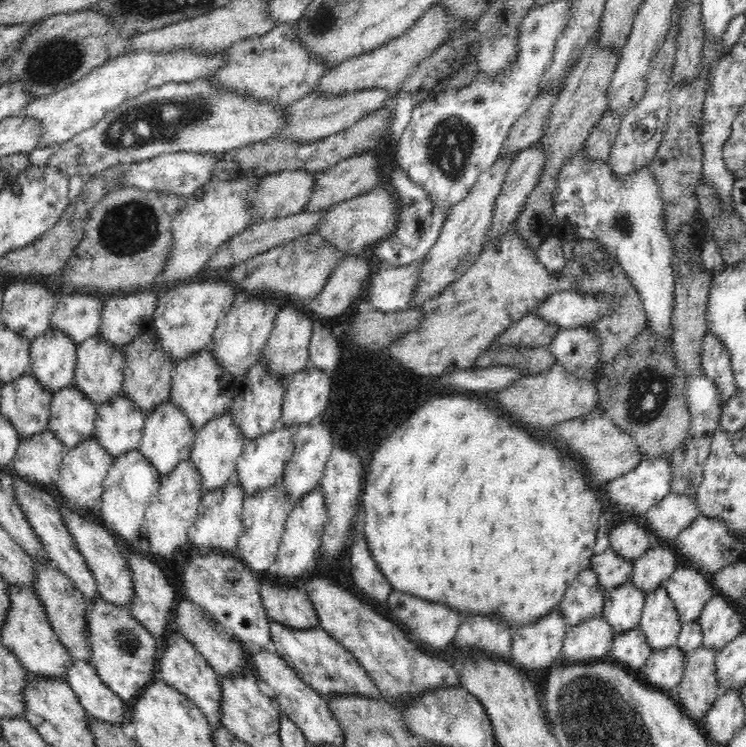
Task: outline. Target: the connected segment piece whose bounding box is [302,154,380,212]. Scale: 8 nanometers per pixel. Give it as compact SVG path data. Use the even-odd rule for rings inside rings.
M374 154L354 156L331 167L328 171L317 172L312 196L302 211L326 211L332 205L362 196L372 190L378 180L378 160Z

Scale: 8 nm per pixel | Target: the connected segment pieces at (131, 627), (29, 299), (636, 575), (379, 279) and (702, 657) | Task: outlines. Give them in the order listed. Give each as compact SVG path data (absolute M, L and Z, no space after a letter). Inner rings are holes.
M101 597L94 601L87 600L87 606L86 623L92 650L89 663L108 688L125 702L130 702L156 677L159 646L152 634L132 616L128 608L110 604Z
M13 282L3 292L1 322L28 341L50 327L57 294L35 282Z
M666 546L649 548L633 562L632 583L642 593L655 592L676 571L678 554Z
M422 258L406 266L380 268L378 272L374 272L368 280L364 294L372 308L382 312L408 309L424 261L425 258Z
M702 645L694 649L694 654L685 662L683 677L678 684L677 703L684 715L699 724L720 696L715 654L716 650L706 649Z

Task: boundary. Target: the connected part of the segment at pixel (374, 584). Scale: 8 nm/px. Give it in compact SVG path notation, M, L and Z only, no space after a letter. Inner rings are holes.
M365 537L354 541L349 552L352 580L360 596L376 602L377 605L387 602L393 591L392 586L376 566Z

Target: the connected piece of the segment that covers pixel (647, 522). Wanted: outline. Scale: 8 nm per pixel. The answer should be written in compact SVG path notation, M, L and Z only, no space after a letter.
M671 490L658 504L651 506L645 512L641 517L642 522L649 531L652 530L655 534L658 534L658 538L675 540L701 514L694 496L694 494L678 494Z

